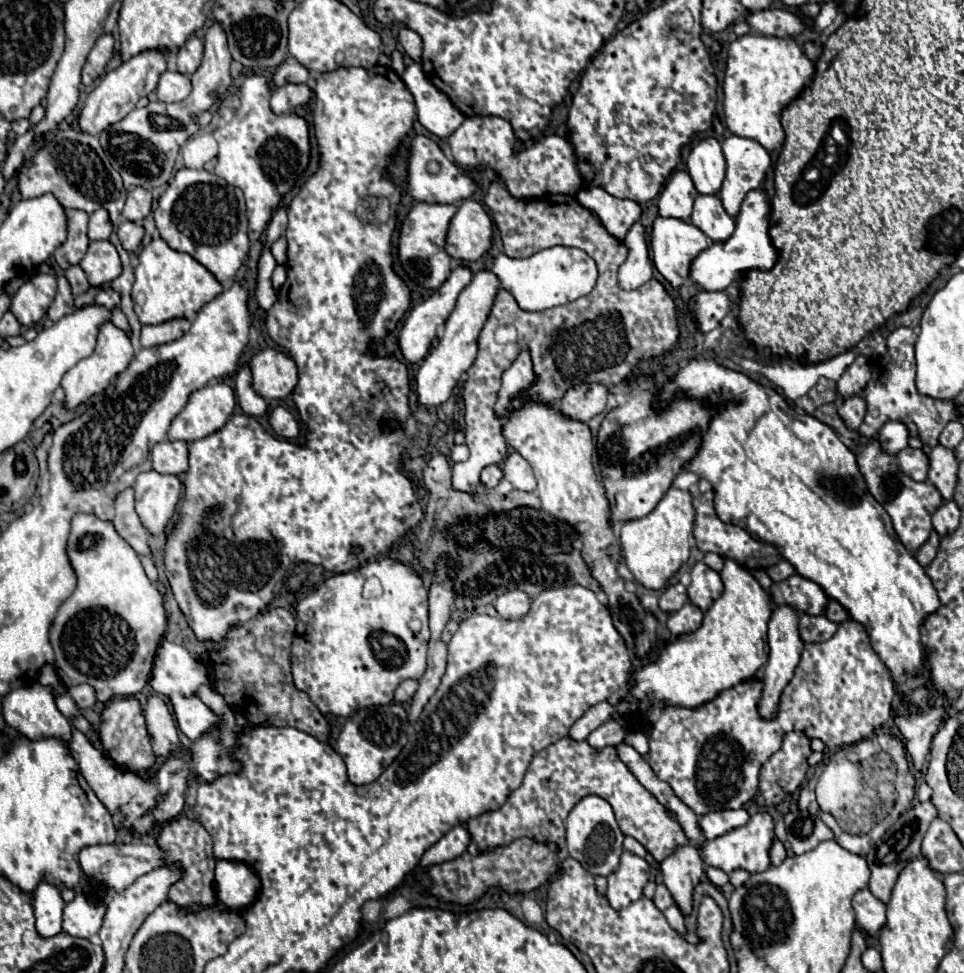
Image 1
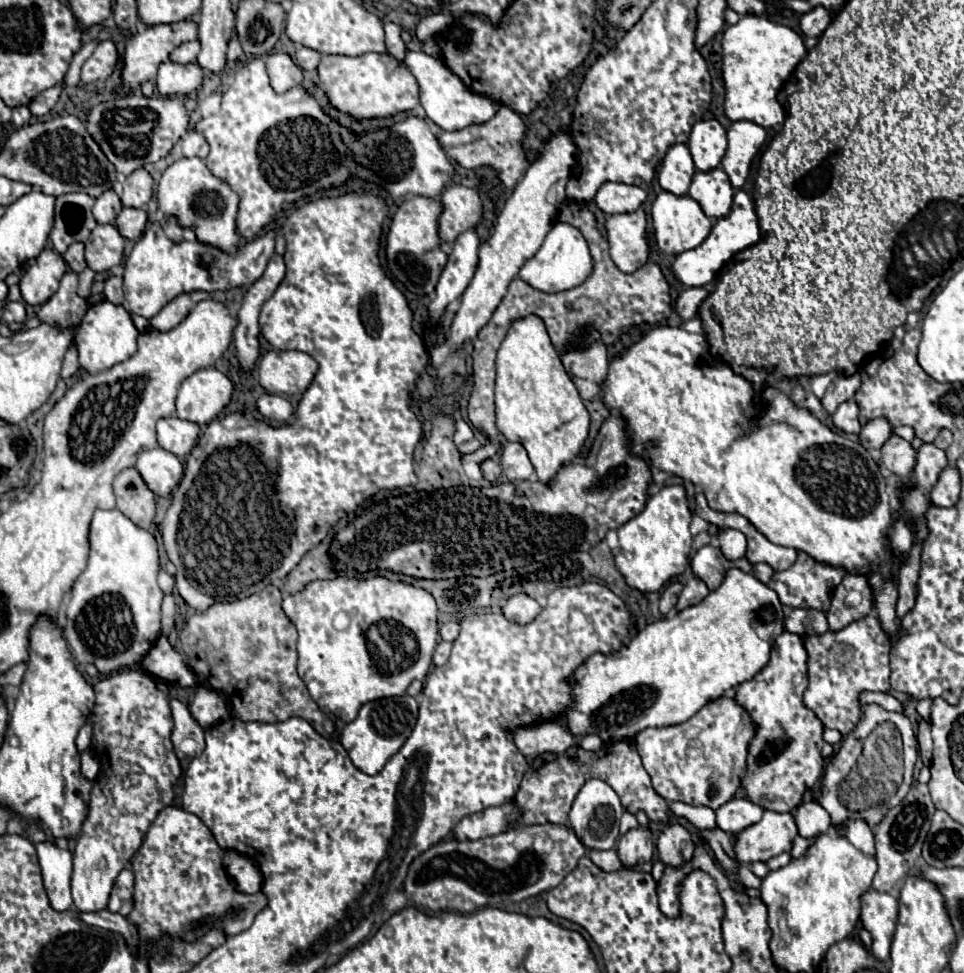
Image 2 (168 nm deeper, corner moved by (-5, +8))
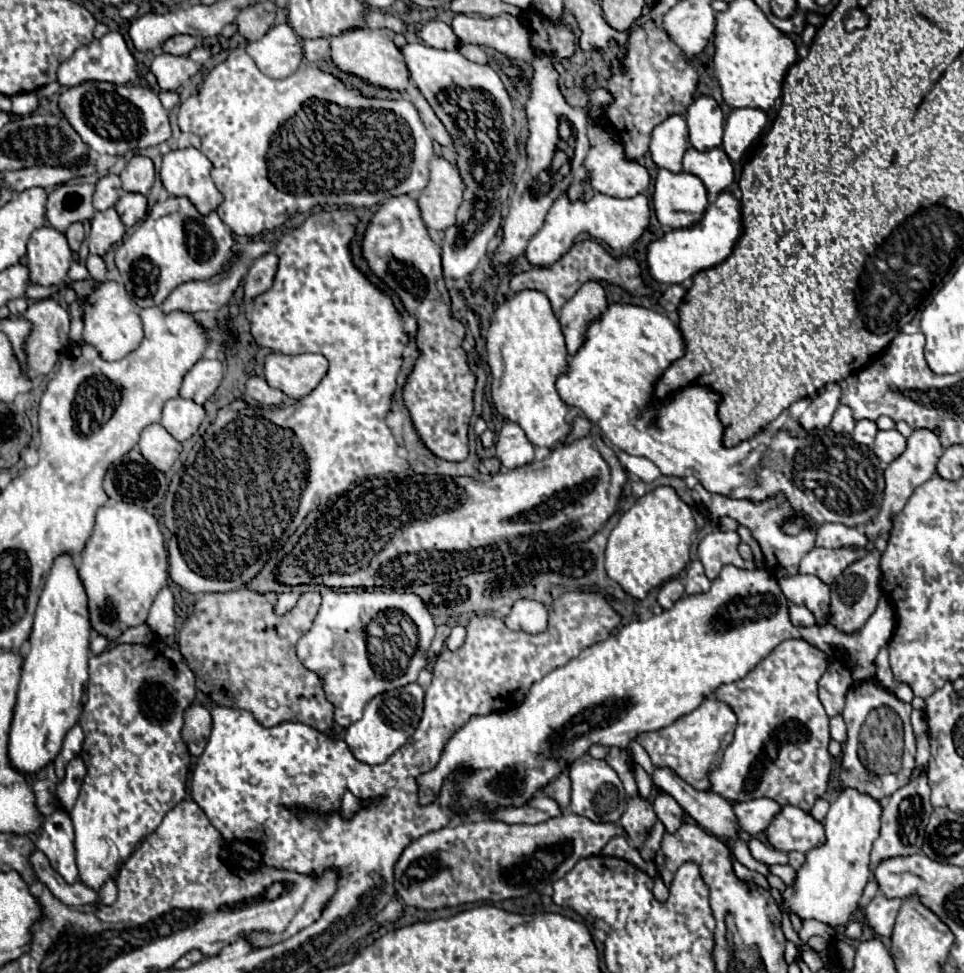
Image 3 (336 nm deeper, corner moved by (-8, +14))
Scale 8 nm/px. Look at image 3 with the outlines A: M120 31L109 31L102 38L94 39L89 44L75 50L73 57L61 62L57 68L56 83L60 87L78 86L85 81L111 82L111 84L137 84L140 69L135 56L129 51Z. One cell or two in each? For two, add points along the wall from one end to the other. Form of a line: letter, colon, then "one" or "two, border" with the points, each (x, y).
A: one

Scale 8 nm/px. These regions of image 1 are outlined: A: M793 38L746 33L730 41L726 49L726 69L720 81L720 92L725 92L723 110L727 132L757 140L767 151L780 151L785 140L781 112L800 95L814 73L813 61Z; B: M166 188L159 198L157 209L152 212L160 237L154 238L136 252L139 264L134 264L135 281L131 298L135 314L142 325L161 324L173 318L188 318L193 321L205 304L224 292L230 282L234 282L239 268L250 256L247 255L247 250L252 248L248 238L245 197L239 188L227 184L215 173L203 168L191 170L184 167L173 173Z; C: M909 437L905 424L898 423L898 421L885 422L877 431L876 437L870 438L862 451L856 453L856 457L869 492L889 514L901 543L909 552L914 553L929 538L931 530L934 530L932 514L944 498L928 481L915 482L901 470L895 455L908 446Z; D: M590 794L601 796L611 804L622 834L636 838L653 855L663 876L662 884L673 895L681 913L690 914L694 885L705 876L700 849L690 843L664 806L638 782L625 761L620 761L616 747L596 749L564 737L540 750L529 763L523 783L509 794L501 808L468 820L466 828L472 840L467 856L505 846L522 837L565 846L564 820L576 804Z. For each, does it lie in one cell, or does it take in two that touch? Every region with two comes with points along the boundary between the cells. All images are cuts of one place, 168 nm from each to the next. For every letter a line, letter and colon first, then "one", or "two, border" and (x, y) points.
A: one
B: two, border (160, 237), (174, 249), (185, 251), (199, 261), (226, 286)
C: two, border (876, 437), (879, 446), (884, 451), (894, 455)
D: two, border (689, 843), (678, 844), (659, 864)

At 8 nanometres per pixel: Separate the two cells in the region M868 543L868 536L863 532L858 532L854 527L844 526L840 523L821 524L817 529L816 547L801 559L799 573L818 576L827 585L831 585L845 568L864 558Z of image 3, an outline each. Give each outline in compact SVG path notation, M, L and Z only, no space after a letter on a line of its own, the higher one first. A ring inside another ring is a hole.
M840 523L821 524L817 529L816 547L842 548L842 546L866 547L869 538L854 527L844 526Z
M842 546L842 548L815 547L801 559L800 574L812 574L831 585L845 568L866 555L866 547Z

